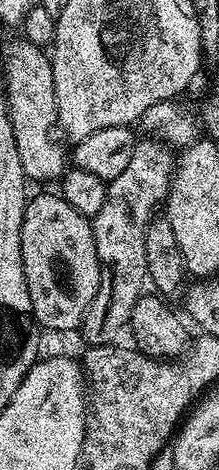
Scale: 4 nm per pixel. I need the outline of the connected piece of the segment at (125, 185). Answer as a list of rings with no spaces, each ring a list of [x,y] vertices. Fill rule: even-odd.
[[[156,139],[138,140],[135,151],[131,155],[131,163],[122,173],[108,182],[105,190],[105,202],[103,207],[99,207],[99,215],[91,219],[93,227],[93,238],[95,239],[95,251],[97,257],[101,260],[101,286],[87,311],[85,320],[81,322],[79,336],[86,342],[86,346],[107,345],[116,342],[117,336],[126,332],[131,311],[135,303],[143,295],[141,289],[147,285],[147,274],[145,271],[145,232],[150,221],[154,220],[156,211],[159,207],[164,206],[165,197],[169,193],[169,188],[173,182],[173,171],[175,168],[175,157],[170,146]]]

